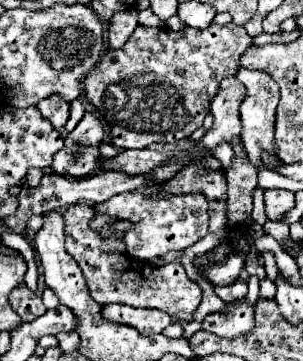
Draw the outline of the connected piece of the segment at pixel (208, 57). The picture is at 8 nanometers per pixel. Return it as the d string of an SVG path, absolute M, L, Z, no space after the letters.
M210 24L204 30L182 28L176 36L170 28L146 28L138 26L126 44L118 50L106 50L98 68L94 68L84 80L84 96L98 108L102 118L110 126L110 144L114 148L146 148L154 142L178 142L188 138L204 122L208 106L218 92L222 78L234 76L240 56L252 46L252 38L242 26L236 24Z

